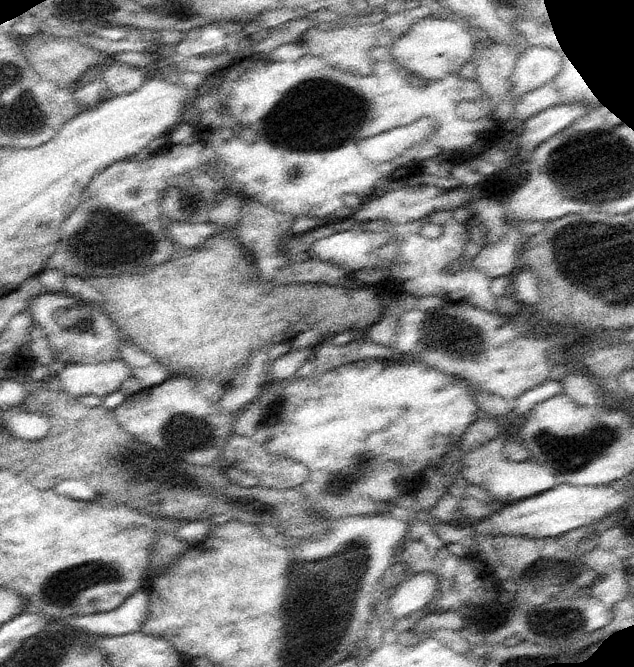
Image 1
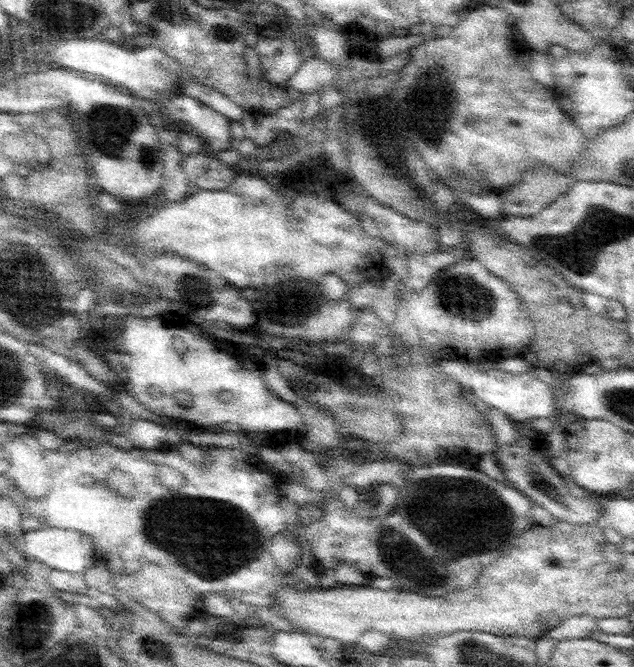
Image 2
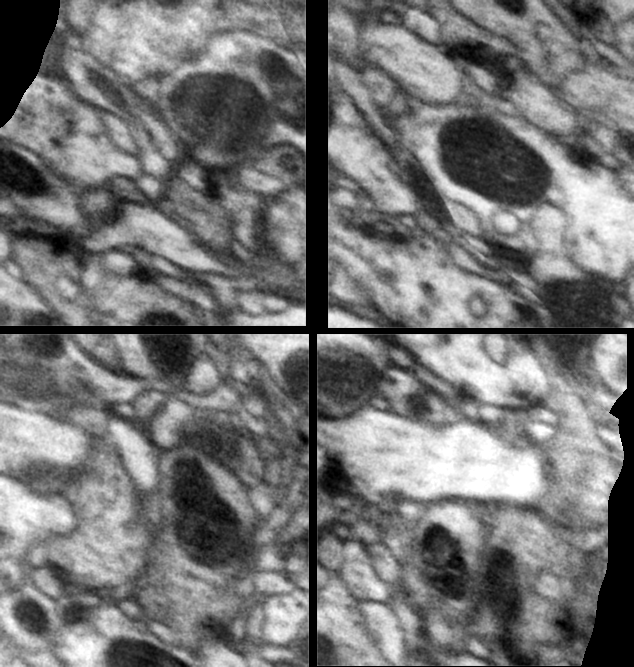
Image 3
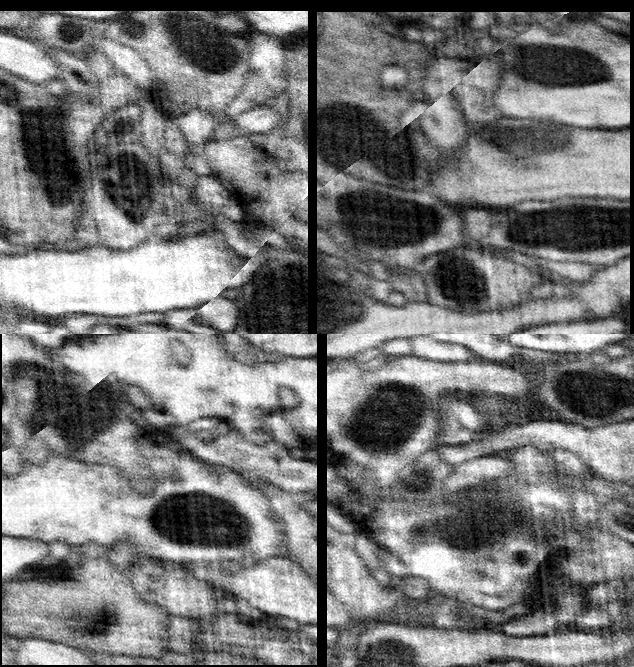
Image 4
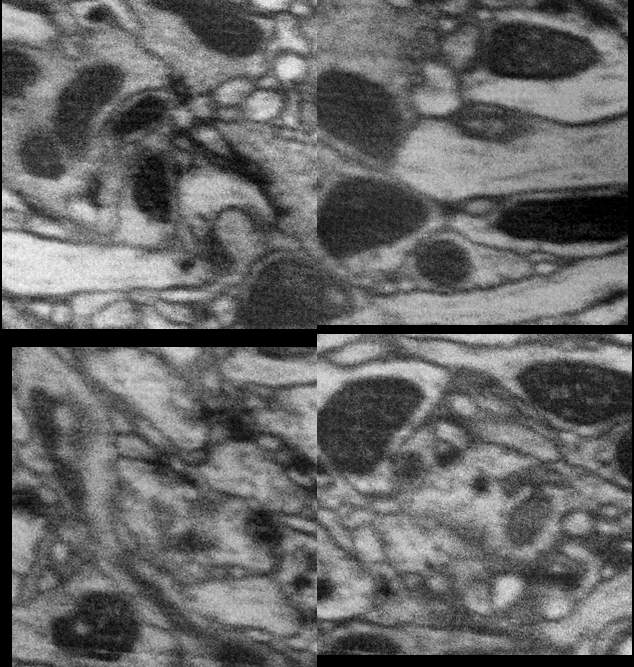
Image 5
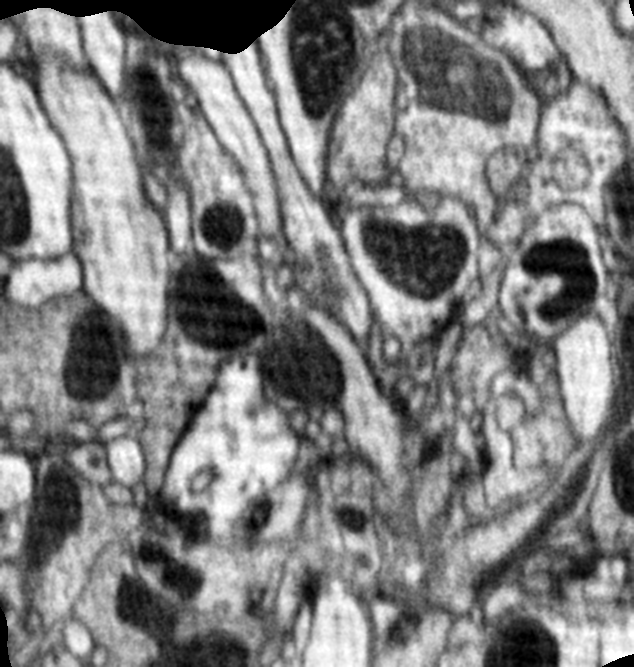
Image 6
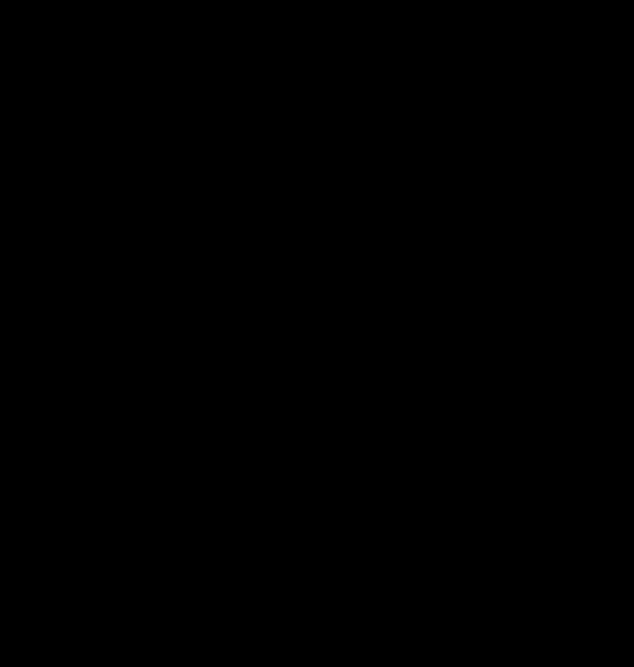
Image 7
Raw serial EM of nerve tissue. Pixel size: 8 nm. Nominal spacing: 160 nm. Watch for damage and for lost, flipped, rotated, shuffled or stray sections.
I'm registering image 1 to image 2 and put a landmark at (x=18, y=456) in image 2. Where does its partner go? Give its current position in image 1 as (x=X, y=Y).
(x=528, y=104)

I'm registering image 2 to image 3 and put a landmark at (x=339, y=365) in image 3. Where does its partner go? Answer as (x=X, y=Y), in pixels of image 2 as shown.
(x=287, y=315)

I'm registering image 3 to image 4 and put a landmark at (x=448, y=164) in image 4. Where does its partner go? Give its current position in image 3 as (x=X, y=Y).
(x=147, y=474)

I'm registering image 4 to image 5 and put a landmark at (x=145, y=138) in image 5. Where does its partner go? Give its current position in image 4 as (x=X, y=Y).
(x=125, y=161)

